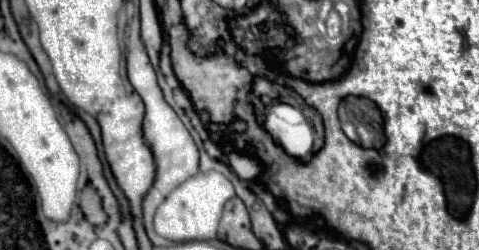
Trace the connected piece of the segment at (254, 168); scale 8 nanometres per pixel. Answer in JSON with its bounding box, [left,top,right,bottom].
[228,154,262,180]

